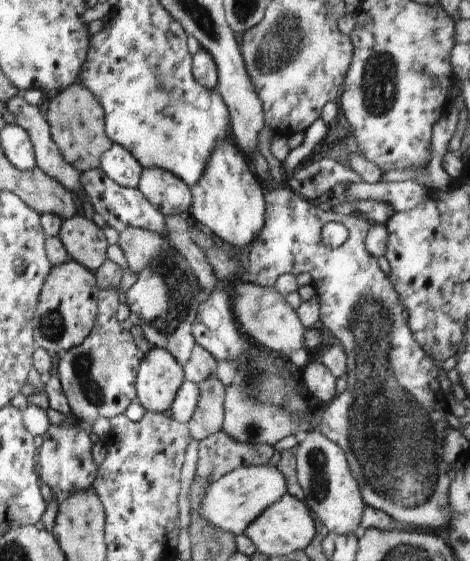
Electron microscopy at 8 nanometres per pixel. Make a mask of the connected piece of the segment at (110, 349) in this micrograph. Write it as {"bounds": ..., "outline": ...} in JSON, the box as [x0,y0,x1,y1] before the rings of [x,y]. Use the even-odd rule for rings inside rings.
{"bounds":[55,288,144,430],"outline":[[[113,288],[98,290],[96,298],[97,316],[92,332],[88,334],[82,344],[70,348],[61,356],[58,370],[55,370],[62,384],[71,416],[88,430],[99,417],[110,420],[116,416],[124,415],[126,408],[137,400],[136,378],[140,364],[144,360],[144,354],[134,344],[132,334],[123,329],[116,318],[120,305],[118,291]]]}

